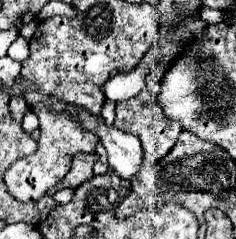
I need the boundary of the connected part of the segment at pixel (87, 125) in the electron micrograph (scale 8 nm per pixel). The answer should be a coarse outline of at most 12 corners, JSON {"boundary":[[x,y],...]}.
{"boundary":[[58,97],[44,105],[68,113],[84,131],[96,133],[116,175],[132,181],[140,171],[136,135],[108,125],[104,117]]}

